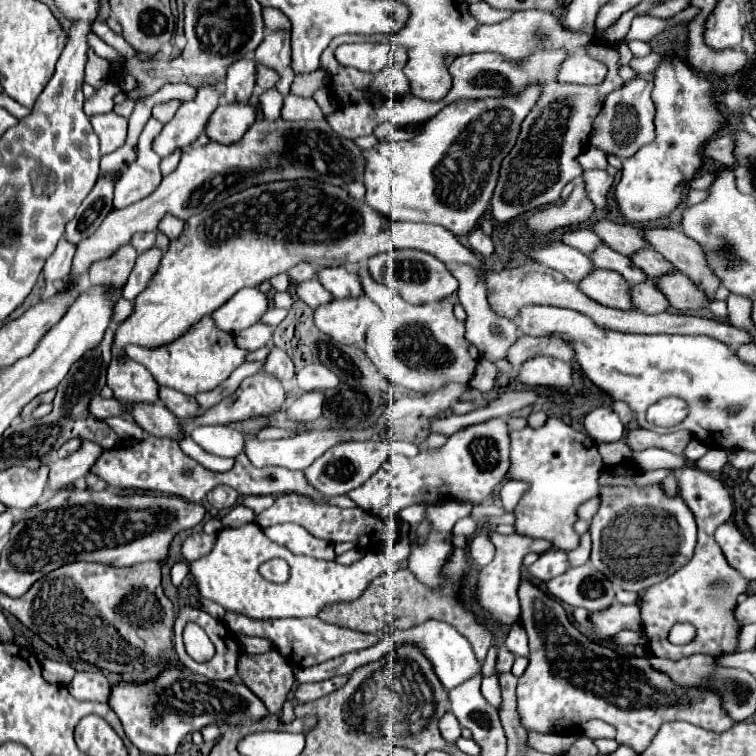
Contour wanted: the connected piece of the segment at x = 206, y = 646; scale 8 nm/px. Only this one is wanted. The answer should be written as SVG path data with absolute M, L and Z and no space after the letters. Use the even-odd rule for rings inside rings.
M188 624L184 628L184 648L188 652L190 658L194 658L196 662L208 662L212 658L212 648L210 648L210 638L206 636L206 632L196 626L196 624Z

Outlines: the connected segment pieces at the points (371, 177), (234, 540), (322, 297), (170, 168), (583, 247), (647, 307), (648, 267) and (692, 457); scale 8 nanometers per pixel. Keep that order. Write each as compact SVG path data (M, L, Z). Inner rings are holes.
M532 82L520 94L500 96L500 98L460 98L454 104L448 104L436 118L424 124L424 130L408 142L380 142L370 150L364 150L366 160L366 202L374 210L382 212L390 220L408 220L408 222L428 222L440 224L454 232L456 236L464 236L476 228L478 220L486 212L502 160L514 148L516 138L520 134L520 124L540 98L540 82Z
M252 522L240 528L224 528L218 532L218 542L210 554L192 562L190 570L198 582L200 594L226 610L242 612L250 618L308 618L336 602L356 600L368 584L382 572L381 552L366 552L362 560L342 566L338 562L296 556L290 550L266 538L264 530ZM270 558L284 558L290 564L290 580L286 584L272 584L262 578L260 564Z
M308 280L308 282L298 284L296 286L296 292L298 292L298 298L302 302L306 302L312 310L316 310L318 306L328 304L334 298L318 280Z
M175 150L170 156L163 158L160 162L160 170L163 177L173 172L181 158L181 150Z
M566 230L566 232L570 232L568 234L568 244L574 246L574 248L578 248L580 252L584 252L586 256L590 256L592 250L596 250L596 246L604 244L600 240L600 236L596 232L592 232L592 230L574 230L574 232Z
M654 280L632 286L632 302L644 314L662 314L670 308L666 294L656 286Z
M644 248L644 250L640 250L638 254L634 254L634 256L632 256L632 262L634 262L638 268L642 268L648 278L660 278L660 276L664 276L664 274L674 272L674 266L672 266L662 254L658 254L658 252L652 250L652 248Z
M692 438L692 440L690 440L690 444L686 446L686 452L684 452L684 454L686 454L686 458L688 458L690 462L698 462L706 452L708 452L708 448L706 448L700 440Z

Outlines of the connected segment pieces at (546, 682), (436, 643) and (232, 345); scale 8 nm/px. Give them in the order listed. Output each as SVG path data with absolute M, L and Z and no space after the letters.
M522 580L518 598L522 606L520 622L530 638L530 664L518 678L516 688L516 708L526 730L574 734L578 730L576 724L600 718L616 726L618 744L626 744L642 754L658 728L670 720L690 722L712 732L724 732L736 724L724 714L724 706L720 706L720 698L712 690L684 690L684 686L676 686L660 670L652 670L648 658L620 654L588 640L570 624L560 602L532 582Z
M428 620L420 626L410 628L410 630L398 630L398 632L392 634L392 642L396 642L396 644L416 644L418 648L422 648L422 652L432 662L432 666L434 666L434 670L436 670L436 674L438 674L438 678L440 678L440 682L444 684L446 690L452 690L460 682L466 682L468 678L482 672L482 666L480 666L480 662L476 662L468 640L462 638L462 634L456 632L456 628L452 628L446 622Z
M202 318L180 340L154 350L142 346L126 346L126 356L146 366L160 386L168 386L184 394L196 396L200 392L208 392L220 386L220 382L224 382L236 366L246 362L248 350L240 350L240 346L236 346L234 334L216 330L212 318Z

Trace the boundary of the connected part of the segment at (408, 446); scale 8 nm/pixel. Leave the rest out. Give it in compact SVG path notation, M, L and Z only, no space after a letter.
M348 440L348 442L340 442L332 448L328 448L320 458L316 458L306 470L304 470L304 478L308 478L308 484L312 484L320 494L324 496L342 496L348 494L350 490L362 486L382 464L384 460L392 454L404 454L404 456L416 456L418 454L418 446L412 442L394 442L394 440Z

